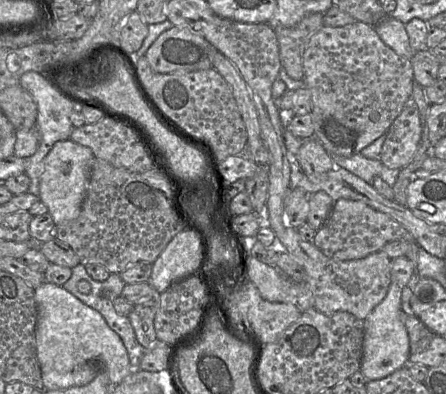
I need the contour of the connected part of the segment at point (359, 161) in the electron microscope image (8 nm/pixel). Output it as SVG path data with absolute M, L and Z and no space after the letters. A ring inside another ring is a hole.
M361 153L350 157L332 156L336 168L343 168L372 185L376 177L393 186L400 170L387 168L379 159L368 159Z

